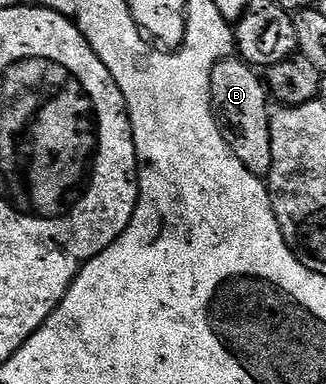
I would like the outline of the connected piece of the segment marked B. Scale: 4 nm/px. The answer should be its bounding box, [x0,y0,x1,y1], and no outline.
[211,56,273,178]

